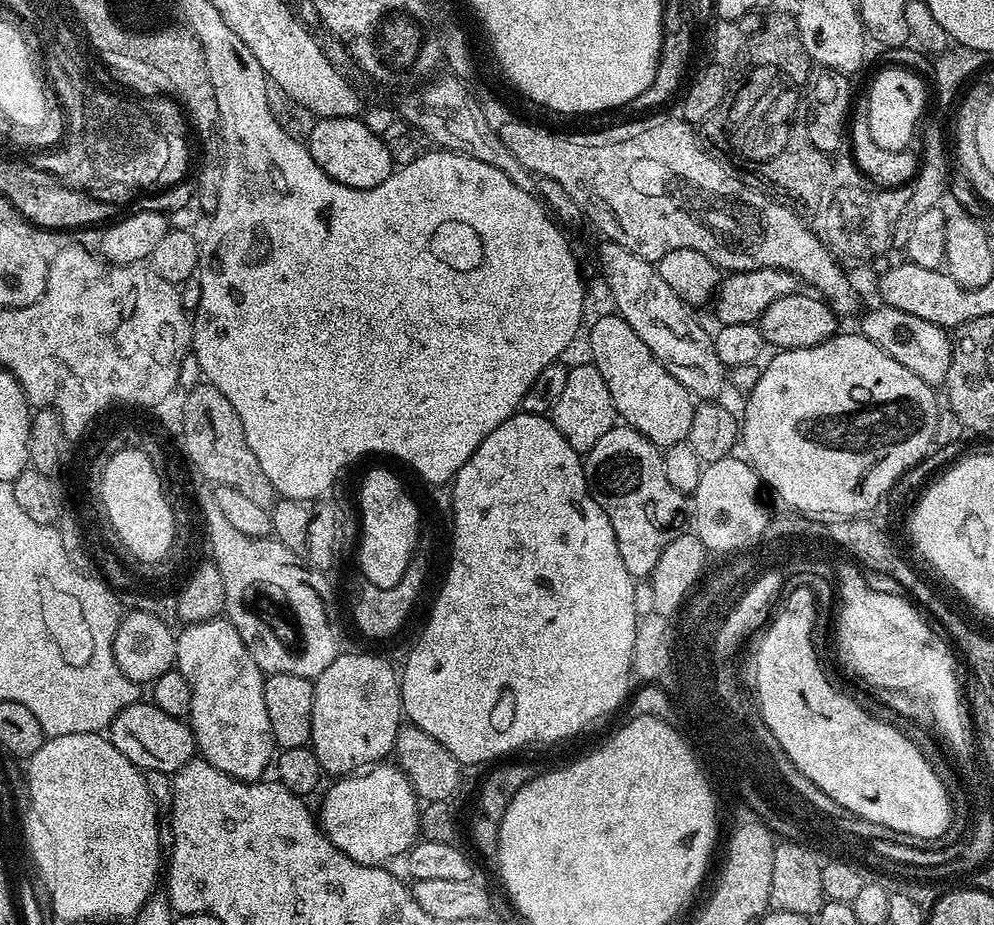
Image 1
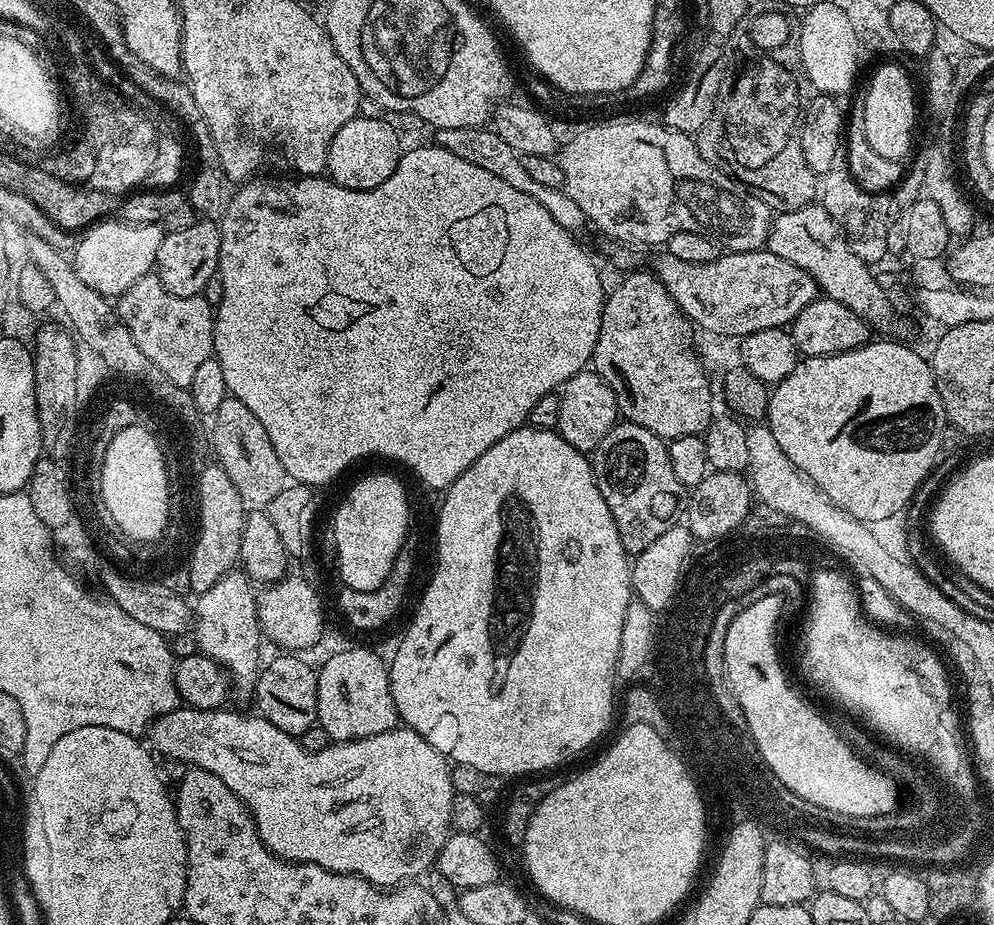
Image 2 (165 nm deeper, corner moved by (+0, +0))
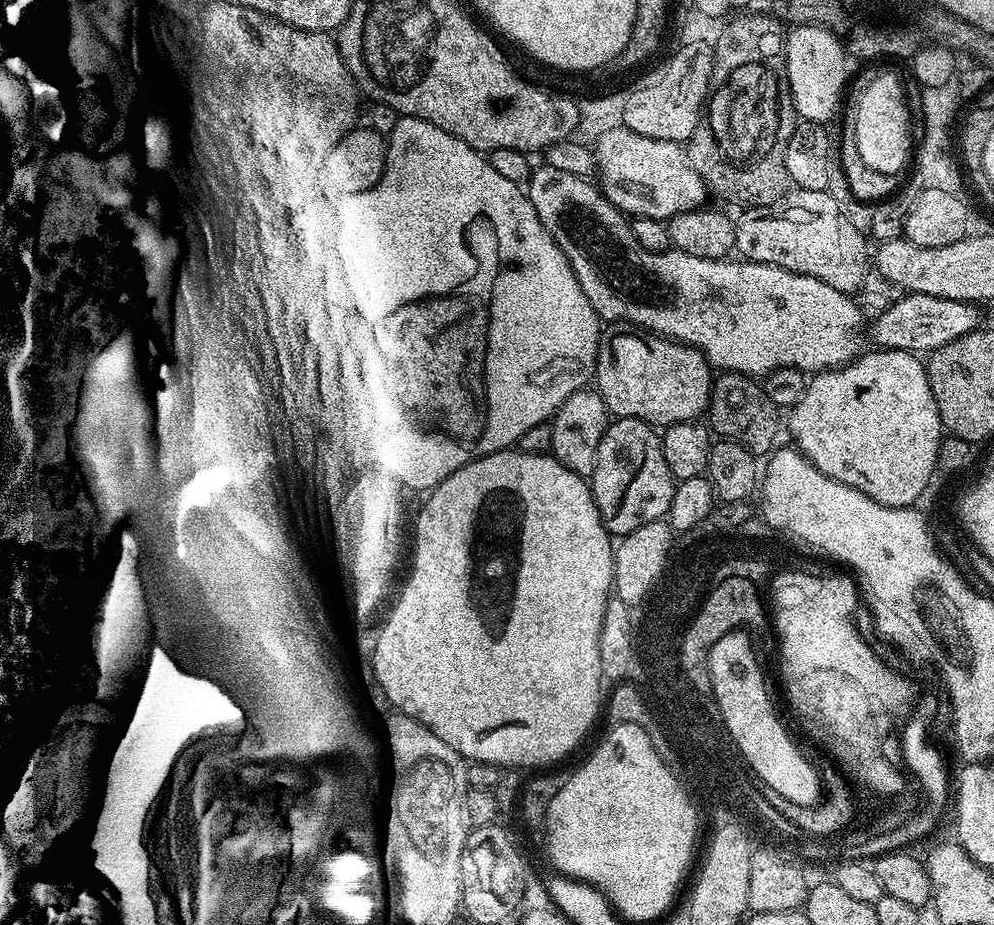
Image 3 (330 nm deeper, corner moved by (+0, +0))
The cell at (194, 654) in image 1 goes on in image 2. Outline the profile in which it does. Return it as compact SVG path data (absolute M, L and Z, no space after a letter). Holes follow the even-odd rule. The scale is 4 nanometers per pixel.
M233 570L225 575L227 580L215 584L215 588L201 600L200 636L196 647L199 655L208 656L224 669L235 695L237 692L240 696L251 697L255 693L256 678L262 667L262 633L256 613L257 593L254 591L253 581L243 571Z

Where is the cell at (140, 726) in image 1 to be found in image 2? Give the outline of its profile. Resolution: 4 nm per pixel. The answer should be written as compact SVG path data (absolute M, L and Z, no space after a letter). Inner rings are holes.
M177 706L170 714L159 716L152 723L151 728L147 729L146 737L148 736L149 740L147 740L147 743L157 753L160 751L159 755L161 757L194 768L201 768L210 774L214 774L214 778L222 778L222 782L226 782L228 789L248 807L248 812L252 815L252 820L256 824L256 829L260 835L260 841L275 856L280 856L283 860L293 864L313 864L314 866L322 866L331 872L361 876L366 882L385 890L391 890L405 882L415 881L417 878L423 877L435 865L446 838L453 831L452 798L454 791L452 789L452 768L446 757L438 750L434 750L434 746L430 746L430 742L426 742L426 738L419 736L413 728L397 726L390 729L386 734L374 734L370 738L362 738L361 740L332 742L329 743L326 750L311 752L310 750L302 750L297 737L278 730L278 726L274 726L274 722L270 722L265 716L259 714L243 716L240 712L224 711L223 707L198 710L187 706Z

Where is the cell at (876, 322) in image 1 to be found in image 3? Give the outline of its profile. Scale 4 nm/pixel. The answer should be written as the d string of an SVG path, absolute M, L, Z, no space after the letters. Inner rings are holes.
M798 190L782 206L770 210L752 210L744 221L739 221L739 251L749 261L774 266L775 269L786 270L787 273L809 277L831 289L838 290L845 298L850 298L857 305L872 296L872 256L868 253L865 233L855 228L847 213L843 212L838 202L828 196L827 192L806 192Z

